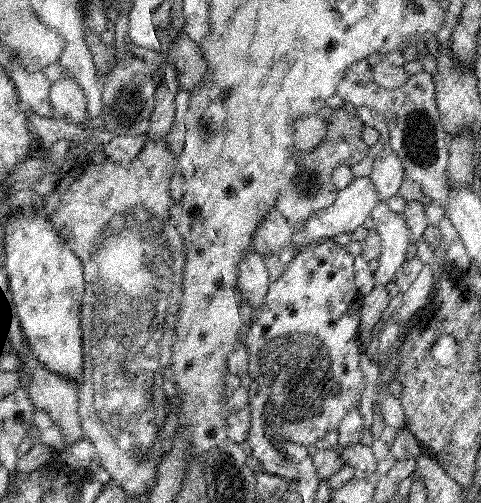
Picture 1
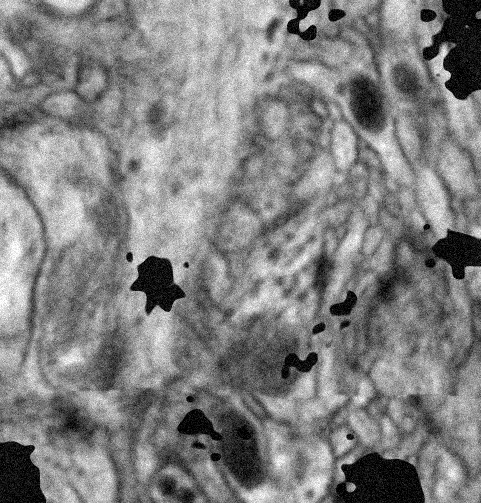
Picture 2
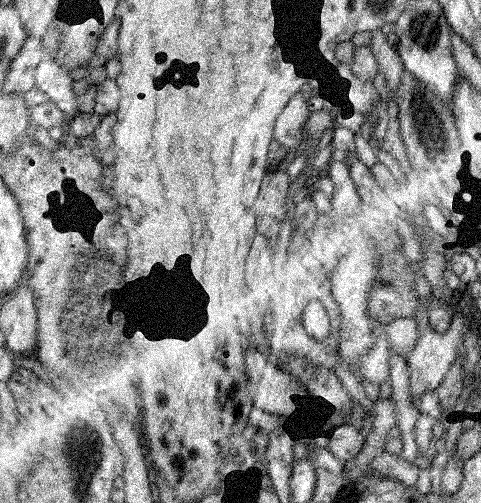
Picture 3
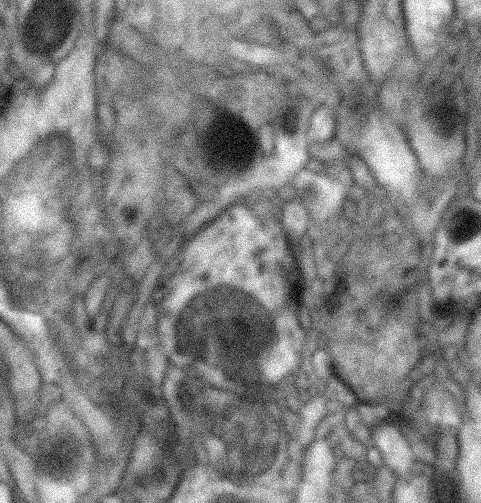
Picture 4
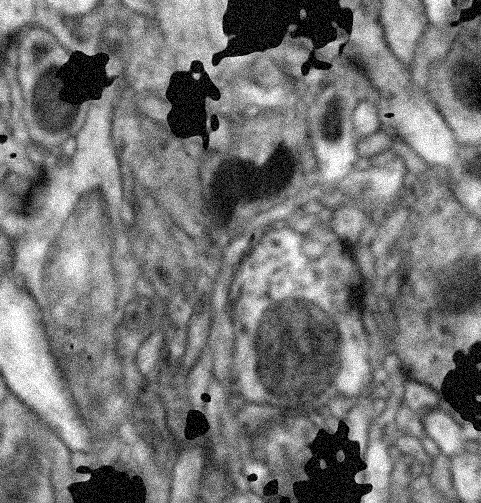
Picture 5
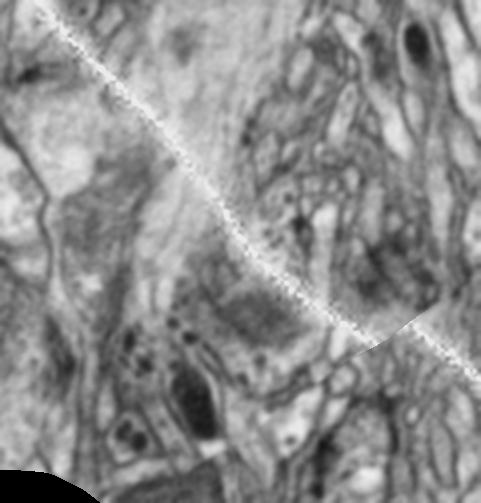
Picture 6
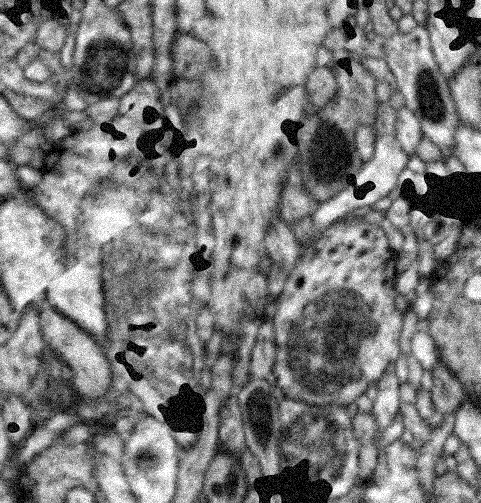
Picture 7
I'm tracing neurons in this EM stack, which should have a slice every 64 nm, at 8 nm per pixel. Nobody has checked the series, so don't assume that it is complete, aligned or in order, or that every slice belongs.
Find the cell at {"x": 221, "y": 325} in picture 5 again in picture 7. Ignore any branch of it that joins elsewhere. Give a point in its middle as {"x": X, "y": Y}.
{"x": 262, "y": 361}

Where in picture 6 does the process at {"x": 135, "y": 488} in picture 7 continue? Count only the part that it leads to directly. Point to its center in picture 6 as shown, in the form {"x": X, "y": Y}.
{"x": 62, "y": 453}

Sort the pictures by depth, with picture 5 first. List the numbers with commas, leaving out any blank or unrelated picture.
5, 4, 7, 1, 2, 6, 3

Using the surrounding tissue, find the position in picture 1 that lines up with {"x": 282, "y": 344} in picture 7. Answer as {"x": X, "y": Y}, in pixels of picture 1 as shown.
{"x": 256, "y": 409}

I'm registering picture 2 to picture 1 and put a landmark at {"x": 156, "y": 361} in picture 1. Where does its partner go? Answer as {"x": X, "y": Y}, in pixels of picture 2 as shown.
{"x": 106, "y": 322}

